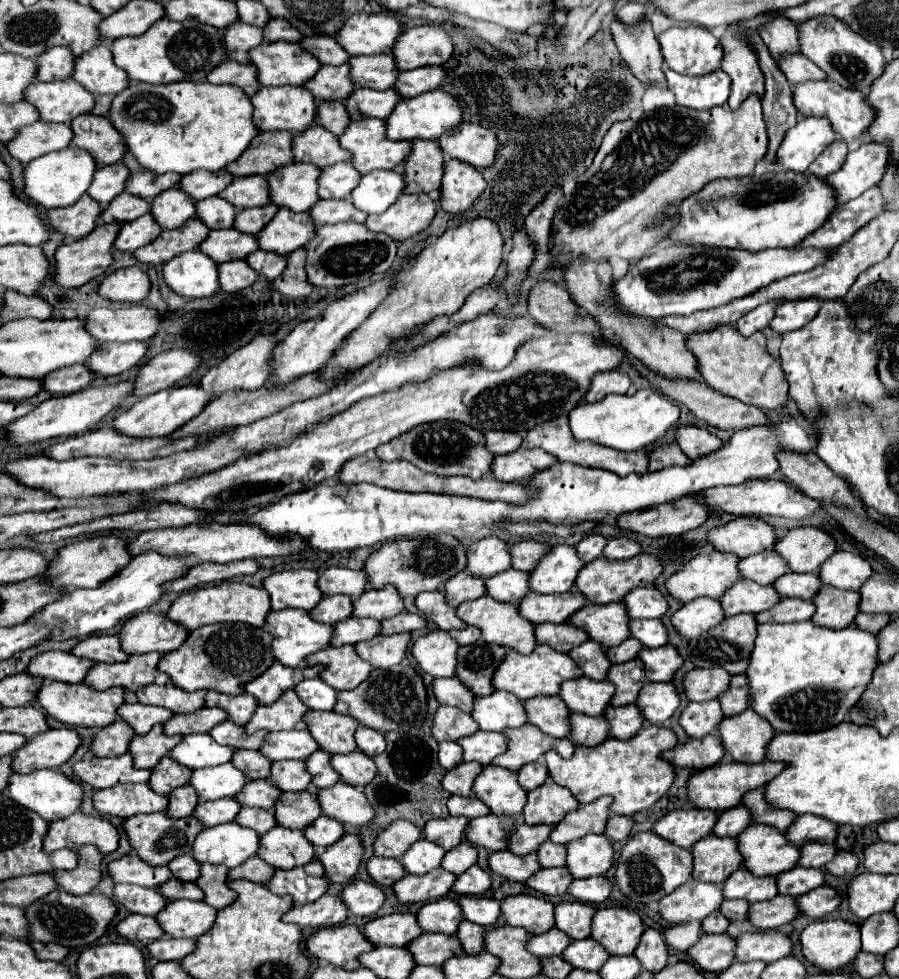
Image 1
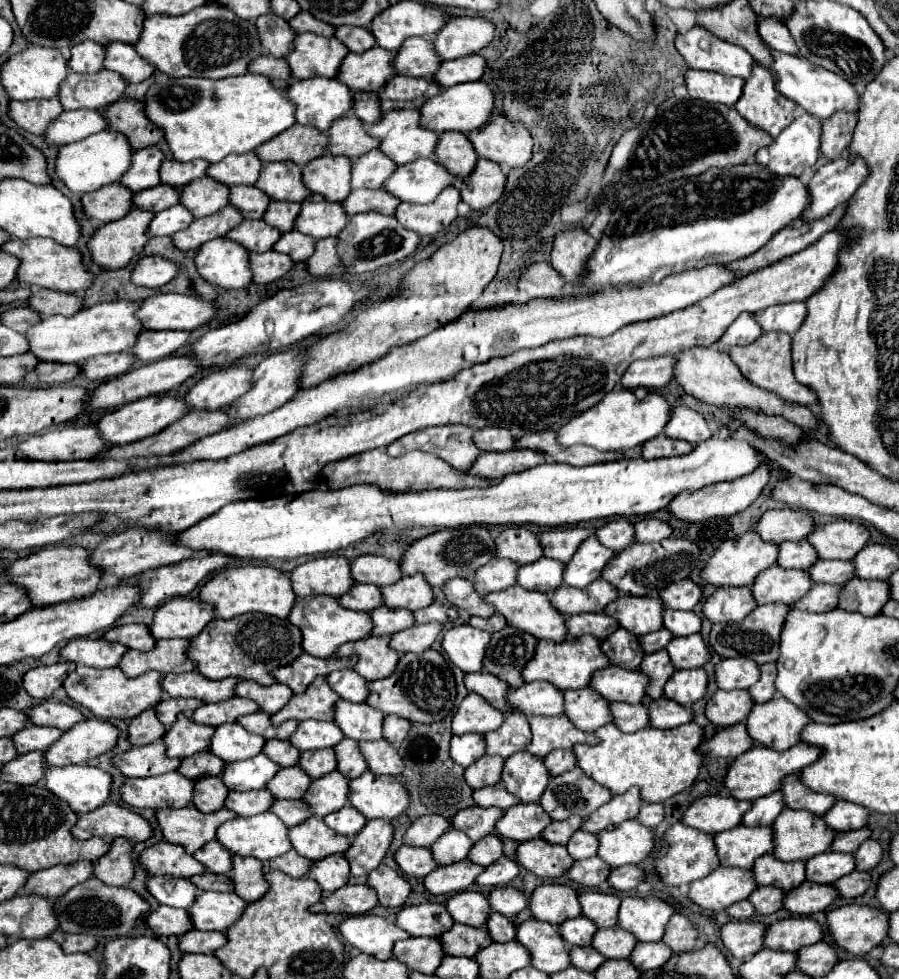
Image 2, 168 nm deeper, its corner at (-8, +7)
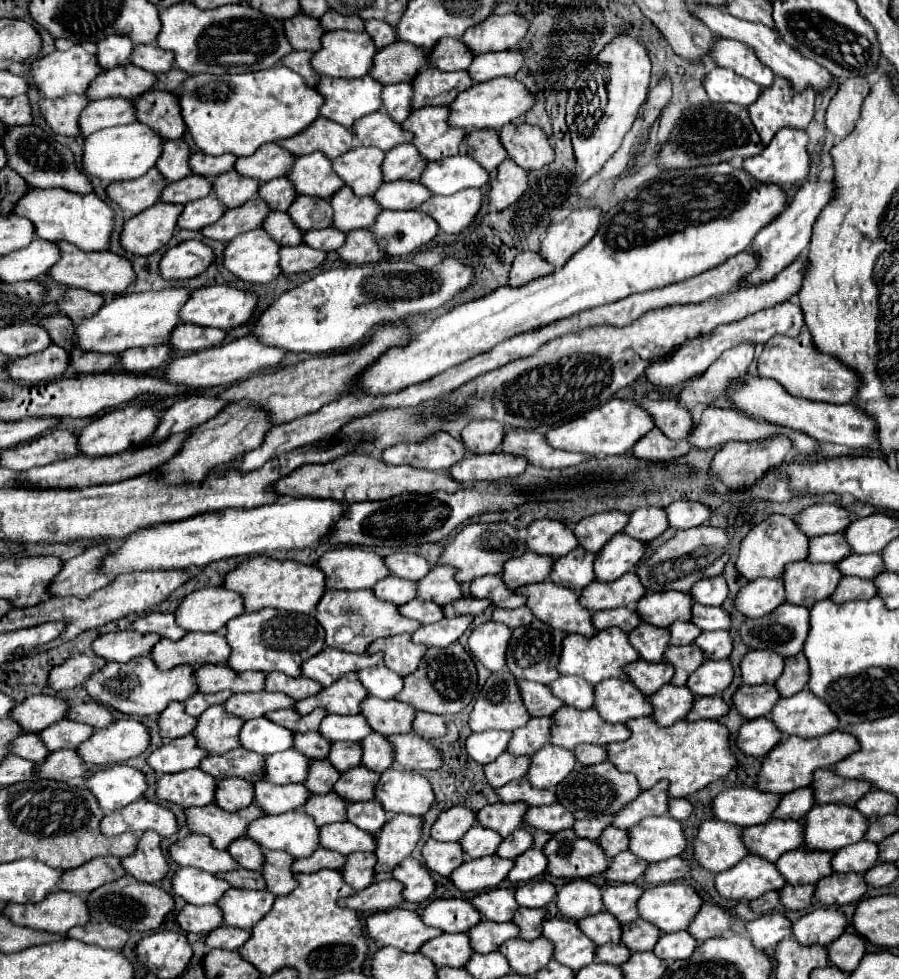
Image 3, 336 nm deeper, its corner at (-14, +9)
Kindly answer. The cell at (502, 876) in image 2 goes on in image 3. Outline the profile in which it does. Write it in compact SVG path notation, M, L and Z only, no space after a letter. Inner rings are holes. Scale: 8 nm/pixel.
M528 849L526 853L522 853L516 859L516 865L510 871L508 881L512 881L512 883L526 883L530 879L516 879L516 877L538 877L538 875L542 875L546 871L546 865L548 865L548 859L546 859L546 855L542 851Z

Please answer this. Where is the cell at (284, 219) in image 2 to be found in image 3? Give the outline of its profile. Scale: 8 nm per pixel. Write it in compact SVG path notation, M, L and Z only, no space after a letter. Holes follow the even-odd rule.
M298 195L296 201L290 205L288 213L302 231L326 229L332 225L334 215L334 211L330 211L328 199L318 199L310 195Z

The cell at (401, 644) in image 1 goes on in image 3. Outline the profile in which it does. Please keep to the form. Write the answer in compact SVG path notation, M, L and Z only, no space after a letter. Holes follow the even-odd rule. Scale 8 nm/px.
M462 615L462 617L454 617L454 619L442 619L434 625L424 625L420 627L412 639L414 643L424 643L428 647L448 647L450 643L458 641L464 631L472 625L474 617L472 615Z

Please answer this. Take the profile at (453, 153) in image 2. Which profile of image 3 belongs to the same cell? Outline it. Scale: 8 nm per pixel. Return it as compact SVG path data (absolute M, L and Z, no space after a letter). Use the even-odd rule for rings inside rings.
M474 129L468 133L466 151L472 155L486 171L496 171L498 165L506 159L506 149L502 149L500 133L496 129Z

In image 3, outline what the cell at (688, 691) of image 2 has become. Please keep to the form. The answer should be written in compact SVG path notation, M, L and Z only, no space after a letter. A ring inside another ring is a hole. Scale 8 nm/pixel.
M728 659L720 661L704 661L702 667L698 667L690 679L688 687L698 695L720 695L734 679L734 669Z

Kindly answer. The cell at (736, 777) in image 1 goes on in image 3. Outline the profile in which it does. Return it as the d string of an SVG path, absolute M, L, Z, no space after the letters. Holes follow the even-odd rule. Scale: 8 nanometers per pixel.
M840 729L814 739L786 737L762 761L762 769L758 775L758 789L784 795L794 789L806 787L812 783L812 773L816 769L832 767L834 763L838 763L838 759L844 759L846 755L850 755L850 751L858 751L858 739L846 735L846 731L840 731Z

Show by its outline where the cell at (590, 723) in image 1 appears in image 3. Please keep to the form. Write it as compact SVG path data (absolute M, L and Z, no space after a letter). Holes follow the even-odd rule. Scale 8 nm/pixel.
M668 683L658 693L648 697L648 701L654 705L652 717L660 725L674 725L674 723L686 719L688 711L692 709L694 699L696 699L696 695L686 685L676 687L672 683Z

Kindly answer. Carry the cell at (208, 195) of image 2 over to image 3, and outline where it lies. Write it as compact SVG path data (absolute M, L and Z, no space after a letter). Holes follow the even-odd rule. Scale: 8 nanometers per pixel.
M234 169L224 173L224 175L218 175L214 179L216 197L220 201L224 201L230 209L240 207L248 199L254 199L258 195L258 187L260 187L260 183L256 179L238 175Z

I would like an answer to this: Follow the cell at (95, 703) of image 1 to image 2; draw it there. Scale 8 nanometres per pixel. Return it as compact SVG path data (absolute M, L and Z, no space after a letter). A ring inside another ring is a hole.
M76 667L64 679L64 689L72 701L90 709L100 719L132 719L136 713L142 713L148 707L154 707L162 697L160 687L162 675L158 671L148 671L140 677L128 679L120 669L92 669L92 667Z

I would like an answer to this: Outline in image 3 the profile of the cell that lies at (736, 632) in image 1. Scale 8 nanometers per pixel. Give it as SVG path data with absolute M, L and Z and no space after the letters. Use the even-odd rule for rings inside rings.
M784 603L776 611L748 619L740 627L740 637L752 649L770 649L778 655L796 655L802 651L806 631L810 631L810 611L802 605Z

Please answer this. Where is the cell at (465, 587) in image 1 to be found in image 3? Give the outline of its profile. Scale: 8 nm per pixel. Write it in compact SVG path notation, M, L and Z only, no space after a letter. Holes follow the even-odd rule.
M526 551L522 557L506 561L502 571L502 579L508 587L518 589L526 583L540 583L546 581L550 575L550 567L554 565L552 555L536 555L534 551Z

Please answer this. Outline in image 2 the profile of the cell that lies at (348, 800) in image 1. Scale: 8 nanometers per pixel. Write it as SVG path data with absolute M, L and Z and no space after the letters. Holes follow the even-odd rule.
M370 771L350 781L348 803L364 813L366 819L390 821L408 807L404 785L390 775L372 775Z

